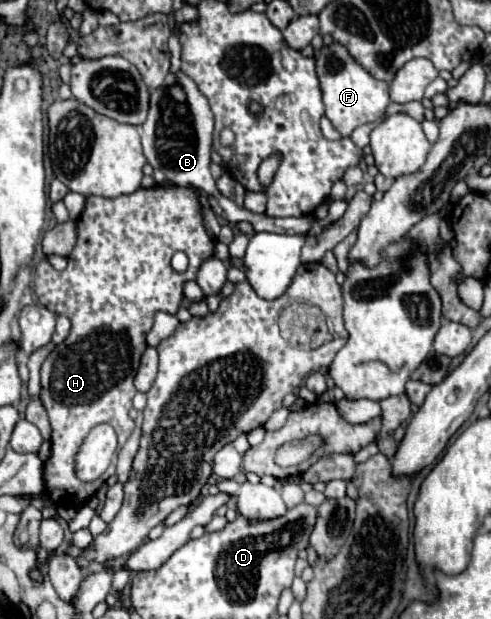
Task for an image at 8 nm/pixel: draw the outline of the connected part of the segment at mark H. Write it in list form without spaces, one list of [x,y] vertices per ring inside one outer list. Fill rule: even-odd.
[[[151,187],[137,189],[131,195],[121,195],[115,199],[89,197],[87,205],[77,221],[77,245],[67,257],[67,267],[63,271],[53,269],[53,265],[43,259],[35,271],[35,293],[39,303],[51,309],[53,313],[65,315],[71,319],[71,333],[67,339],[53,347],[49,357],[41,367],[41,401],[49,413],[51,421],[51,455],[43,465],[45,493],[55,507],[83,507],[99,487],[115,473],[115,457],[111,467],[91,483],[83,483],[73,473],[73,457],[83,441],[83,437],[99,423],[113,425],[119,447],[135,429],[135,421],[129,417],[133,407],[133,377],[139,367],[139,359],[147,349],[145,335],[153,325],[153,315],[157,311],[175,313],[183,299],[183,283],[193,279],[197,267],[203,259],[213,255],[213,239],[205,233],[201,223],[201,205],[193,189],[183,187]],[[183,251],[189,257],[189,269],[177,273],[171,267],[173,253]]]

